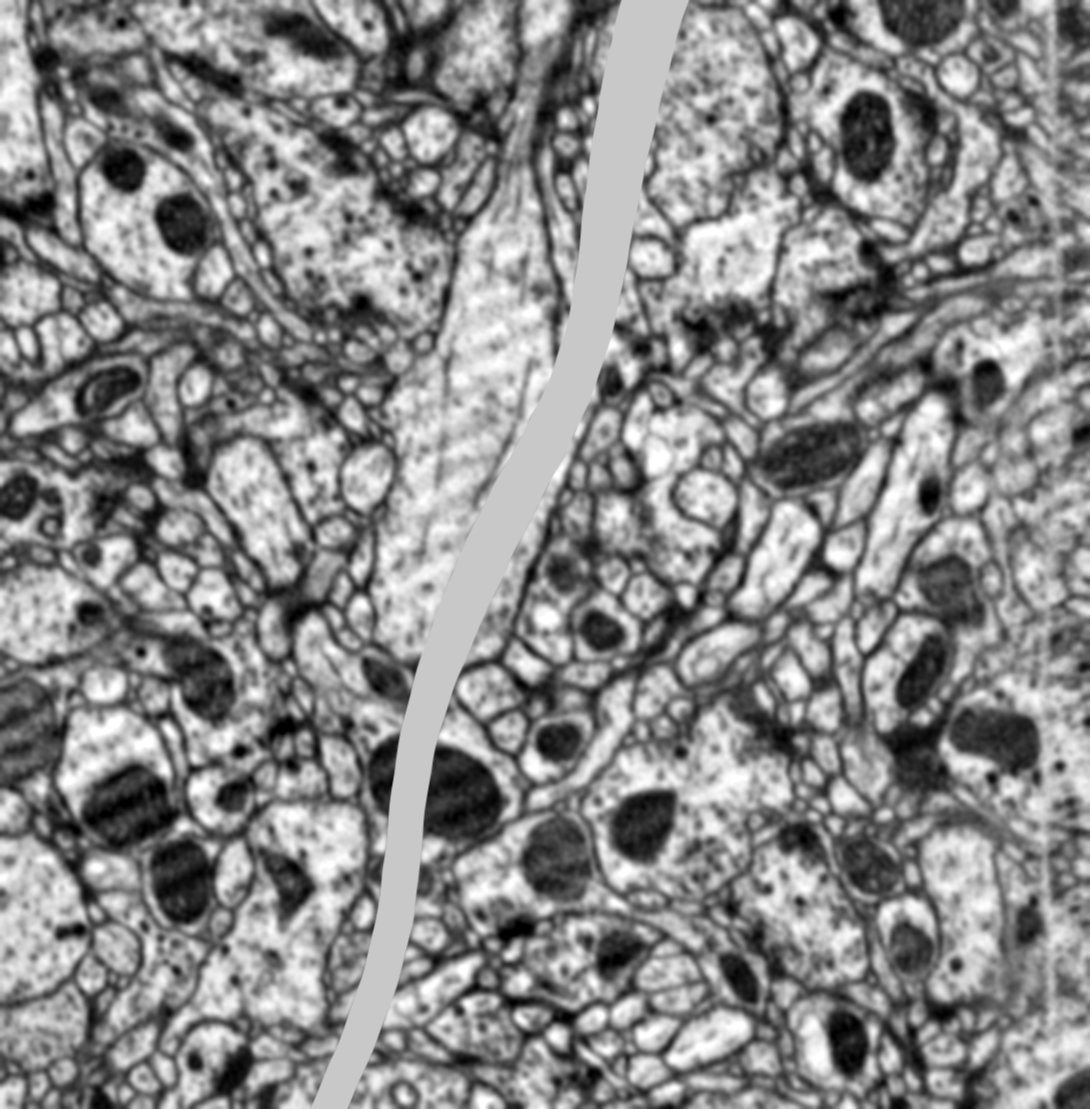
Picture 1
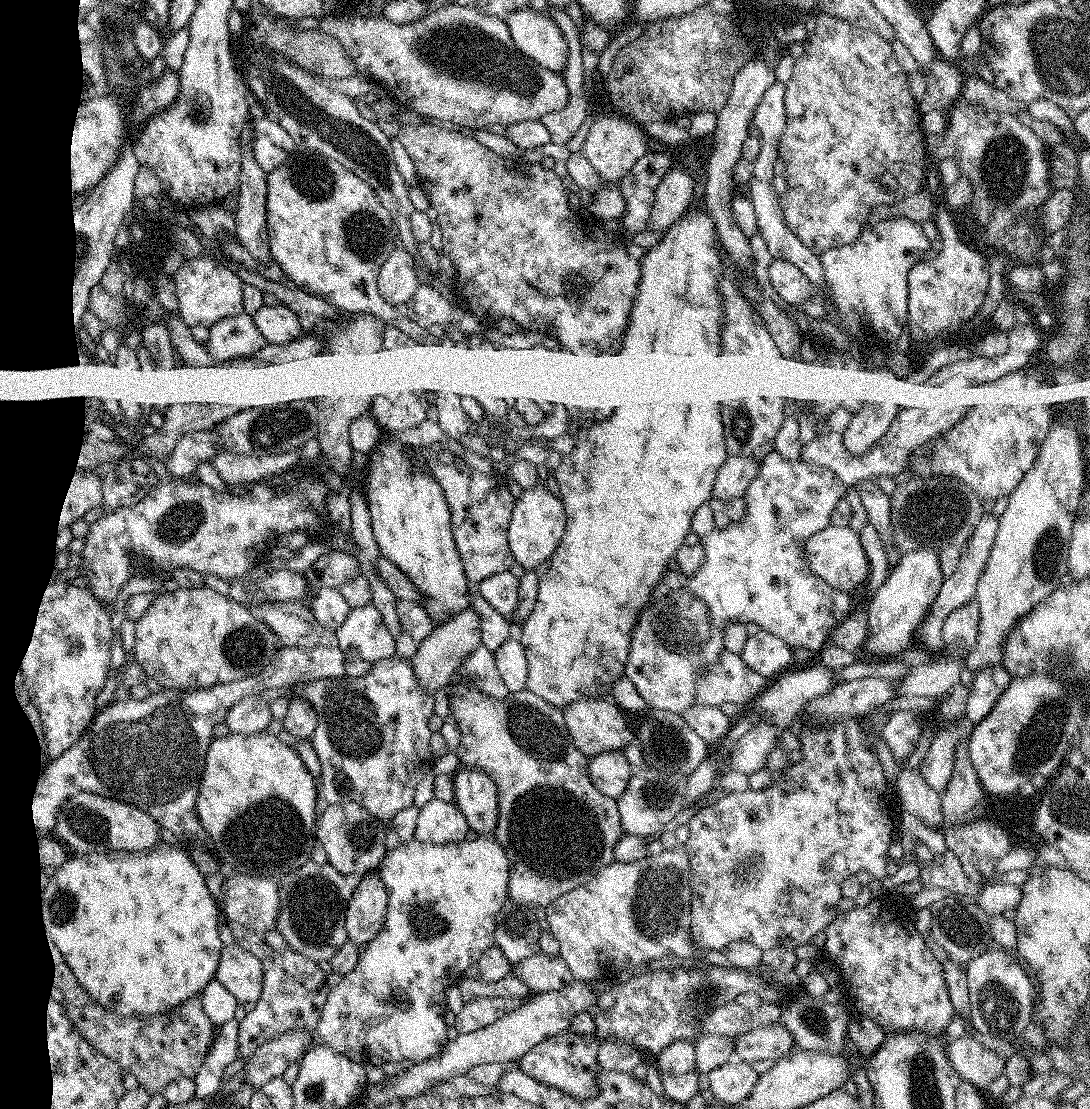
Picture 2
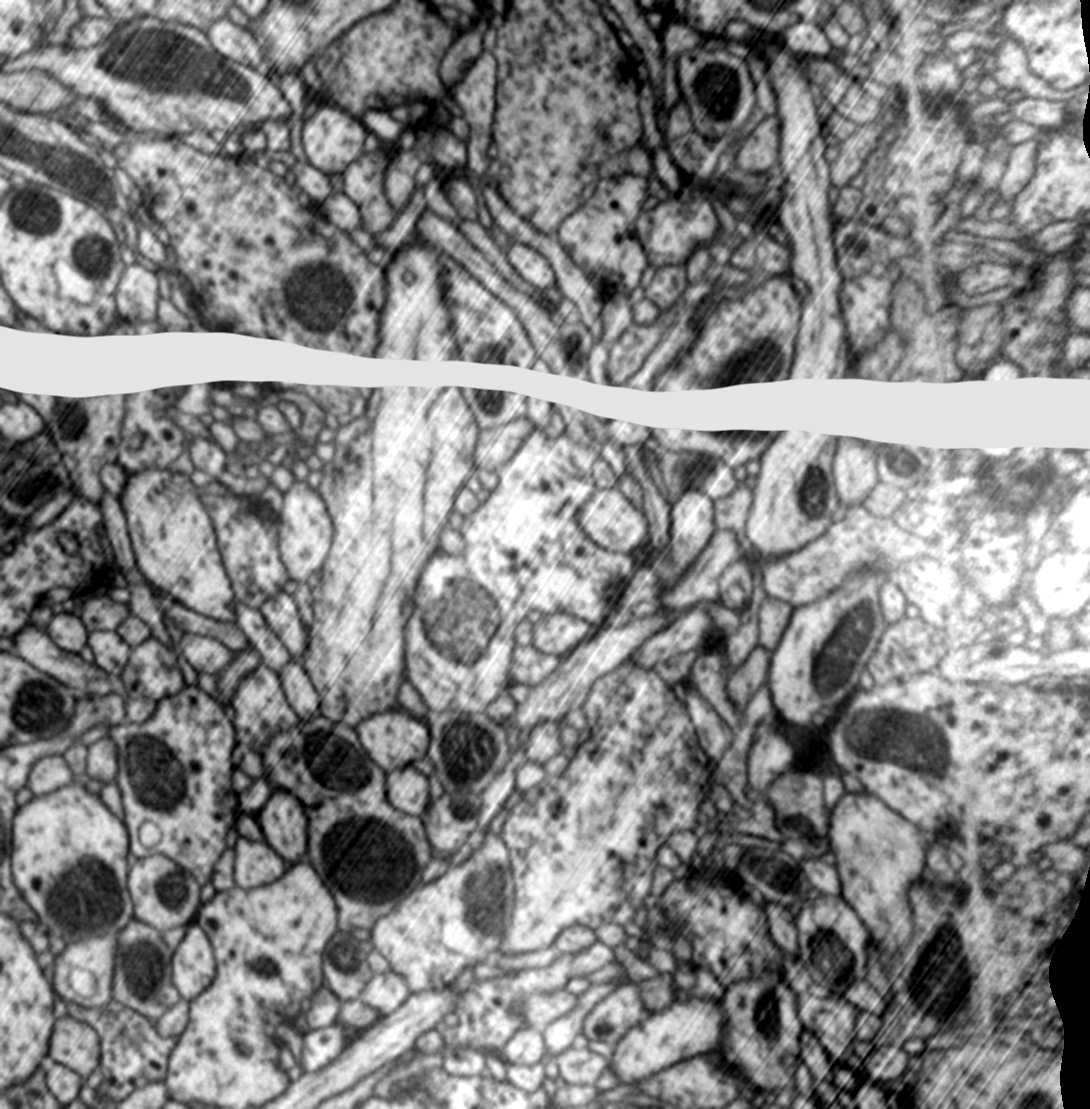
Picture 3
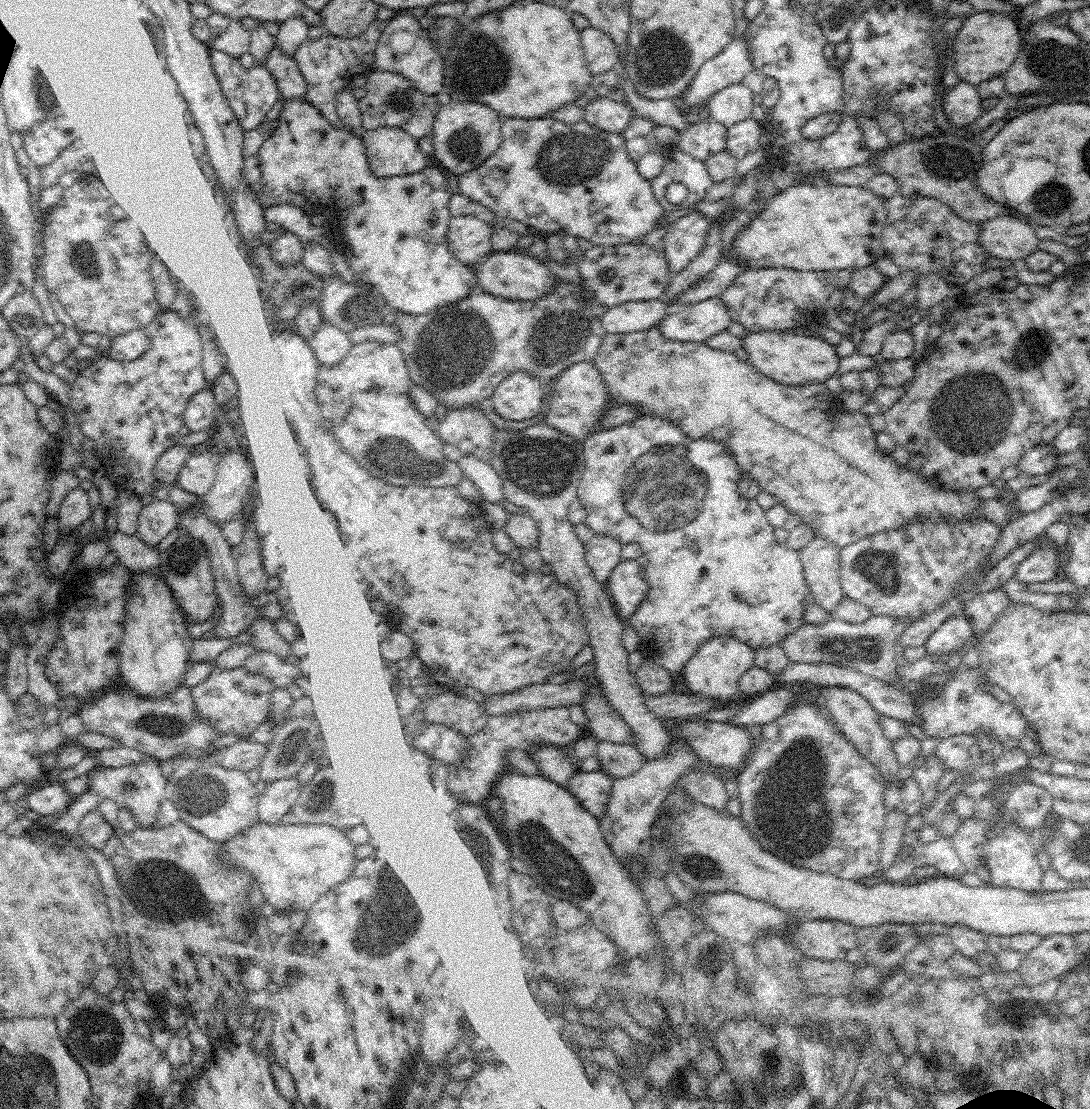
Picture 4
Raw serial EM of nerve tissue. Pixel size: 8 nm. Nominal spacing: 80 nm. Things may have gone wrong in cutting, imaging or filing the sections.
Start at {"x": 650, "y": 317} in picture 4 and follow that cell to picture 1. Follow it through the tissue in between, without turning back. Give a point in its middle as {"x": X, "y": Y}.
{"x": 360, "y": 615}

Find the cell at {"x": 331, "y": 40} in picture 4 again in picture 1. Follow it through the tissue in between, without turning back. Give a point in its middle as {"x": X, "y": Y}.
{"x": 171, "y": 961}

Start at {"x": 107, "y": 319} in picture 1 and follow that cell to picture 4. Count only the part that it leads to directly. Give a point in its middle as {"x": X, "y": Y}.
{"x": 961, "y": 106}

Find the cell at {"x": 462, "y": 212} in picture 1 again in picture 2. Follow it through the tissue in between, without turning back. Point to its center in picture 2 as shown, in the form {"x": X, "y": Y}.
{"x": 673, "y": 196}

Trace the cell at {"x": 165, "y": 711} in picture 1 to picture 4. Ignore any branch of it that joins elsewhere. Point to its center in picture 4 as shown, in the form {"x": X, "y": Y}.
{"x": 609, "y": 116}

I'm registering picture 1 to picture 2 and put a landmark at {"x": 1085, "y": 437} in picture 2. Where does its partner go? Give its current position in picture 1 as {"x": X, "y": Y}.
{"x": 964, "y": 374}

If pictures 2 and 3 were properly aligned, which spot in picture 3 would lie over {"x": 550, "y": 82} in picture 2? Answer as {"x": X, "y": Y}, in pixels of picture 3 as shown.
{"x": 260, "y": 84}

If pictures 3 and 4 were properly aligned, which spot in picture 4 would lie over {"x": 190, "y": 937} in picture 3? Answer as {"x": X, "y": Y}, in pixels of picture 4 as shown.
{"x": 418, "y": 158}

